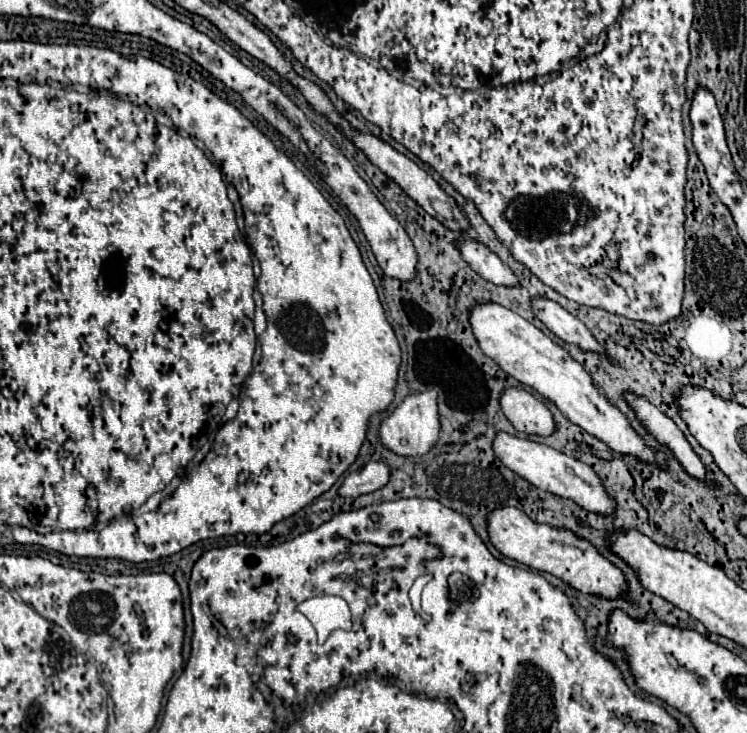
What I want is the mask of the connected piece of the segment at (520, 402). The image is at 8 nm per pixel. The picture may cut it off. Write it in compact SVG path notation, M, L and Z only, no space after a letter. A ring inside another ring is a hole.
M506 387L500 395L500 407L516 431L550 435L556 429L552 413L526 389Z

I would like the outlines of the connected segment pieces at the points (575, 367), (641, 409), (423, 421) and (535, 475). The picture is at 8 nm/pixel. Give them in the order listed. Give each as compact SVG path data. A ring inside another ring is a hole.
M482 301L474 303L470 309L470 327L482 353L486 353L510 377L518 379L522 385L532 387L534 391L550 399L572 423L580 425L584 431L604 441L616 453L634 455L640 457L640 461L664 467L664 453L646 447L640 435L634 433L634 429L628 425L628 419L610 401L600 397L590 375L582 369L582 365L576 363L566 349L556 345L530 321L522 319L518 313L498 303Z
M622 393L622 399L634 409L636 419L644 425L644 429L662 445L666 445L672 455L678 459L678 463L682 465L682 469L694 477L704 481L706 479L706 467L700 459L700 455L692 449L692 445L688 443L688 439L684 437L684 433L678 429L678 425L666 417L656 405L652 405L646 397L638 397L636 393Z
M428 389L422 393L412 393L412 395L404 397L404 401L388 417L384 417L380 421L380 429L378 429L382 445L386 449L394 451L396 455L406 455L406 457L428 453L428 449L432 449L432 445L436 445L438 433L440 433L440 421L438 421L434 389Z
M504 431L496 433L492 449L494 449L496 457L508 469L512 469L516 475L524 477L526 481L530 481L538 489L556 493L556 495L560 495L564 499L572 499L582 509L592 511L592 513L608 515L608 513L614 511L614 499L608 497L608 493L604 491L600 479L596 477L596 473L592 471L590 465L586 465L586 463L582 463L578 459L572 459L572 457L568 457L568 455L564 455L564 453L544 445L544 443L536 443L536 441L530 441L530 439L520 439L520 437L504 433Z

